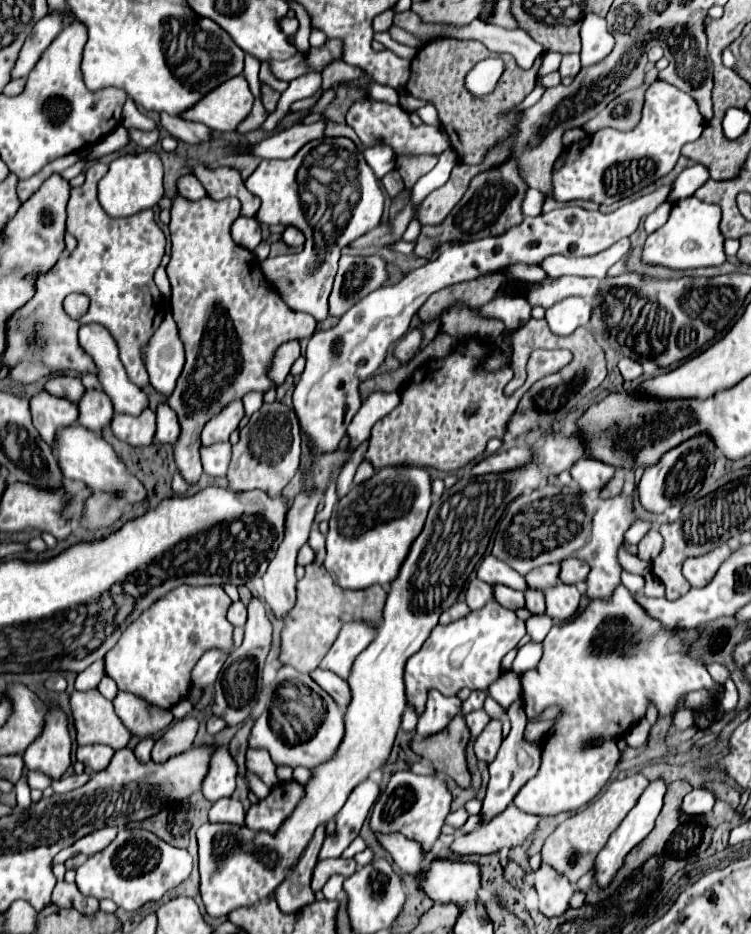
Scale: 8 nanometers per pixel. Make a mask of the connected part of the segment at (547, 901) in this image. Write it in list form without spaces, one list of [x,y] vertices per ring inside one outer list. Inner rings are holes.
[[[541,864],[535,872],[535,890],[539,894],[539,910],[549,918],[563,914],[573,894],[571,882],[549,864]]]

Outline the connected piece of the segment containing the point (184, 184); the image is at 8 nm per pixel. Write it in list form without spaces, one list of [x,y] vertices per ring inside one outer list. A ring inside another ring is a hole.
[[[185,174],[177,180],[177,194],[191,200],[191,202],[197,202],[197,200],[207,196],[203,184],[193,174]]]

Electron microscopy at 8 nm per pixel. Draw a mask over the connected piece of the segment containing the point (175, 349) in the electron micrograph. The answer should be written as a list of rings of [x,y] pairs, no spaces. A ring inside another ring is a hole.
[[[169,312],[151,340],[141,348],[141,356],[147,366],[151,386],[159,394],[171,396],[185,364],[185,348],[177,332],[177,324]]]

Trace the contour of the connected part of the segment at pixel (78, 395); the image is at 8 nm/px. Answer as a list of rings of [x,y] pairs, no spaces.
[[[55,376],[45,384],[45,388],[47,388],[49,394],[53,394],[57,398],[67,398],[73,404],[79,404],[83,394],[87,392],[79,378],[69,378],[69,376],[67,378],[65,376]]]

